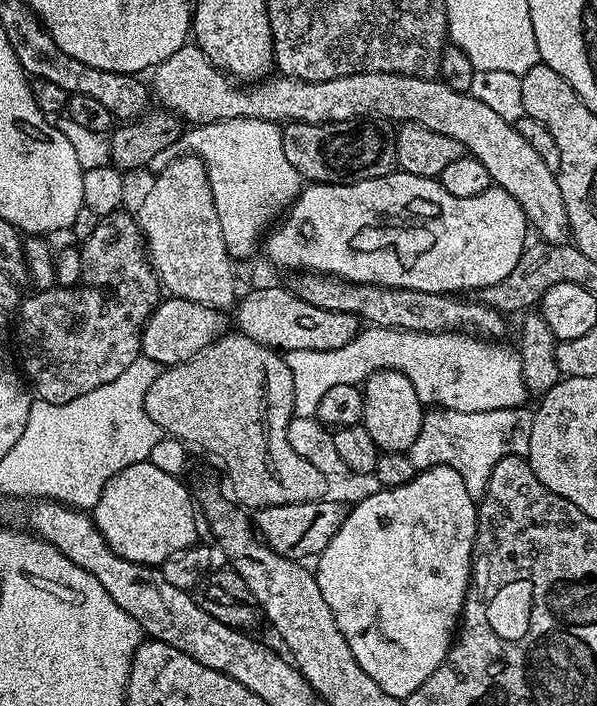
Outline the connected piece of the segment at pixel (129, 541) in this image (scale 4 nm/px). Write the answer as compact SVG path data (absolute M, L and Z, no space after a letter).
M146 459L134 466L126 466L126 470L114 474L114 478L106 482L102 490L102 498L98 498L98 502L90 510L90 515L104 541L114 550L114 554L130 562L159 566L168 561L175 552L191 548L197 543L198 512L194 507L193 493L192 496L188 493L188 488L182 480L179 475L171 476Z

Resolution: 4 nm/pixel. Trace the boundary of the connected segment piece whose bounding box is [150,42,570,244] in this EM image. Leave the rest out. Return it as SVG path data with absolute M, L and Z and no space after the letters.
M195 43L183 44L177 52L170 54L162 63L157 64L151 73L150 88L158 99L159 107L180 117L189 125L213 124L230 118L258 118L259 120L275 120L277 122L306 122L307 124L329 124L330 122L346 122L347 120L363 120L379 118L385 122L400 124L421 124L426 130L434 130L434 134L446 134L446 138L454 138L454 142L462 142L465 153L475 156L486 166L489 181L495 187L506 190L513 196L526 214L529 225L534 229L541 241L546 244L563 244L569 239L566 208L562 206L562 192L558 190L556 173L542 162L542 158L531 148L530 142L518 134L515 123L507 121L497 112L490 110L484 102L472 96L471 92L459 92L444 83L443 79L427 80L406 74L390 74L389 72L359 72L342 78L334 78L326 82L306 82L292 80L283 74L265 78L251 86L237 82L227 72L215 68L210 58Z

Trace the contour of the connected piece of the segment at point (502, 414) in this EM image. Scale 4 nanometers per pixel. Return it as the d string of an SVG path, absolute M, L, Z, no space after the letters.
M433 407L425 411L422 430L418 430L418 438L414 438L414 446L408 448L407 454L417 470L434 466L450 466L450 470L458 470L462 482L466 482L466 490L470 490L474 498L479 498L487 490L490 474L494 474L494 466L498 466L502 458L527 457L532 417L533 413L527 407L481 412Z

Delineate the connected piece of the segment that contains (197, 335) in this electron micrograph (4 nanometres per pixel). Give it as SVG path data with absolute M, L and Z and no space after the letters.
M168 296L161 299L158 307L144 323L144 332L140 335L140 351L143 356L161 366L184 364L225 335L224 316L225 313L219 308L202 306L186 298Z

